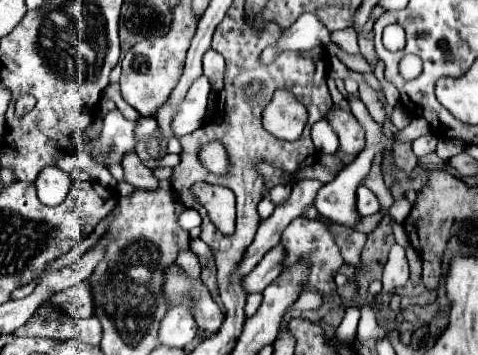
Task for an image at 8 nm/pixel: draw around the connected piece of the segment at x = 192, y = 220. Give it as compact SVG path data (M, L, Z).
M187 209L187 211L179 213L179 225L181 225L183 229L199 227L199 225L201 225L201 215L199 215L195 209Z

